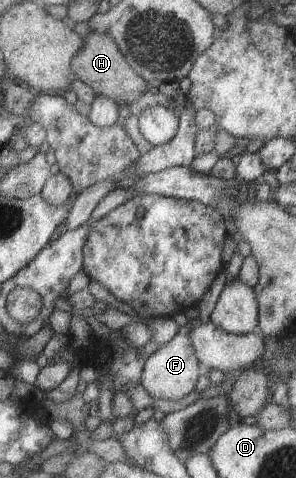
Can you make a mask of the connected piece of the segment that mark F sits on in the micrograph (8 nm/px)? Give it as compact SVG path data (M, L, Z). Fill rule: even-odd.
M180 326L171 340L158 346L145 360L142 385L153 399L179 400L187 392L191 392L195 382L197 382L197 376L199 376L197 374L197 361L192 343L189 342L189 328Z

